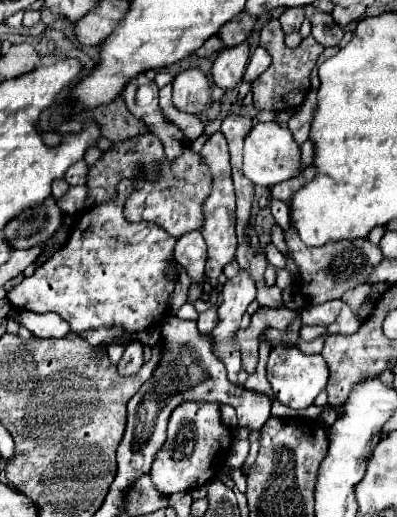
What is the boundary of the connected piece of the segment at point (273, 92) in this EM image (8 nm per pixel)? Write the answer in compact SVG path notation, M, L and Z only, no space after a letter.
M268 22L260 32L260 46L268 50L268 54L272 56L272 64L256 78L256 82L252 82L254 108L270 112L298 108L310 90L310 72L316 64L318 54L322 52L322 46L316 40L302 40L298 48L288 48L284 44L284 32L280 30L280 26L272 26Z

